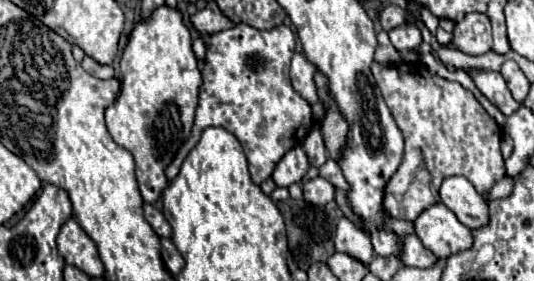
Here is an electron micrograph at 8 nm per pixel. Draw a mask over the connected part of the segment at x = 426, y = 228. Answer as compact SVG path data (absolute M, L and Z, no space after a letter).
M443 203L425 209L415 219L415 229L423 245L439 259L447 259L453 253L473 247L471 229L467 229Z

